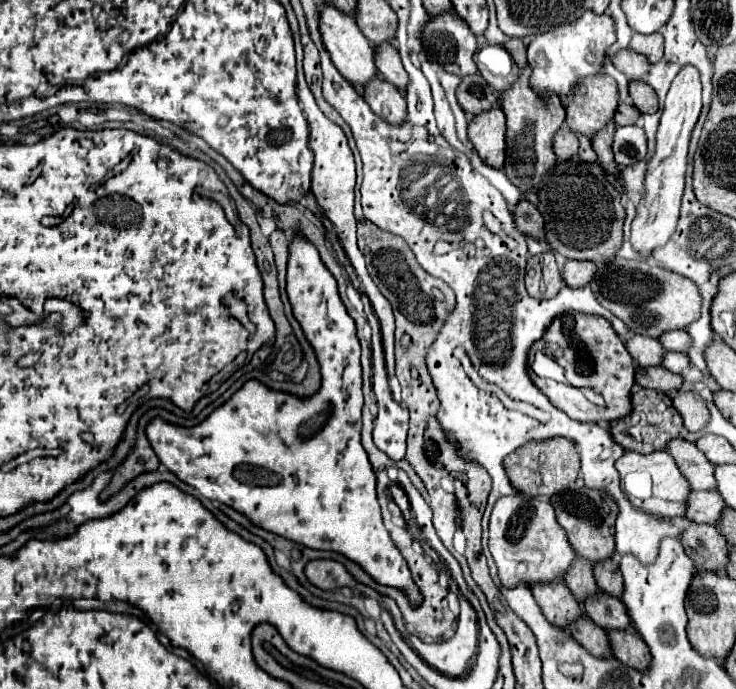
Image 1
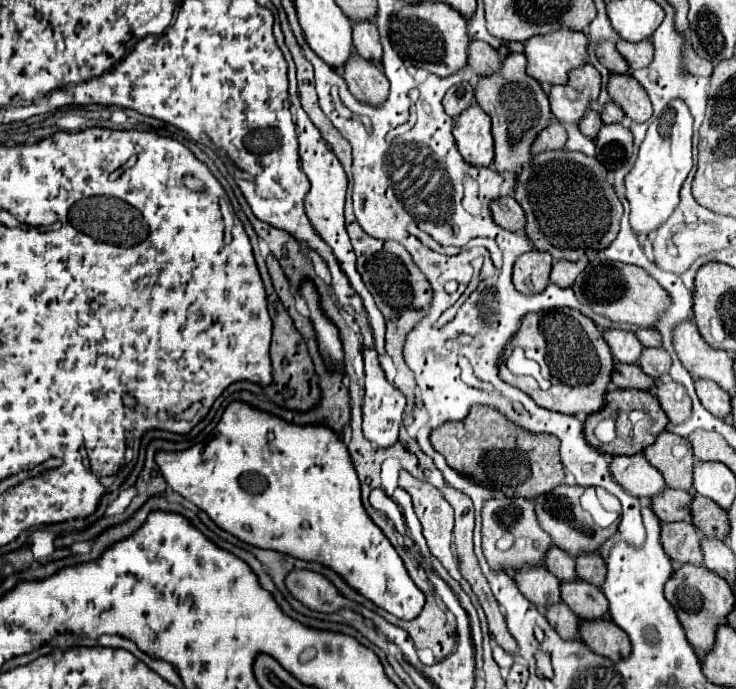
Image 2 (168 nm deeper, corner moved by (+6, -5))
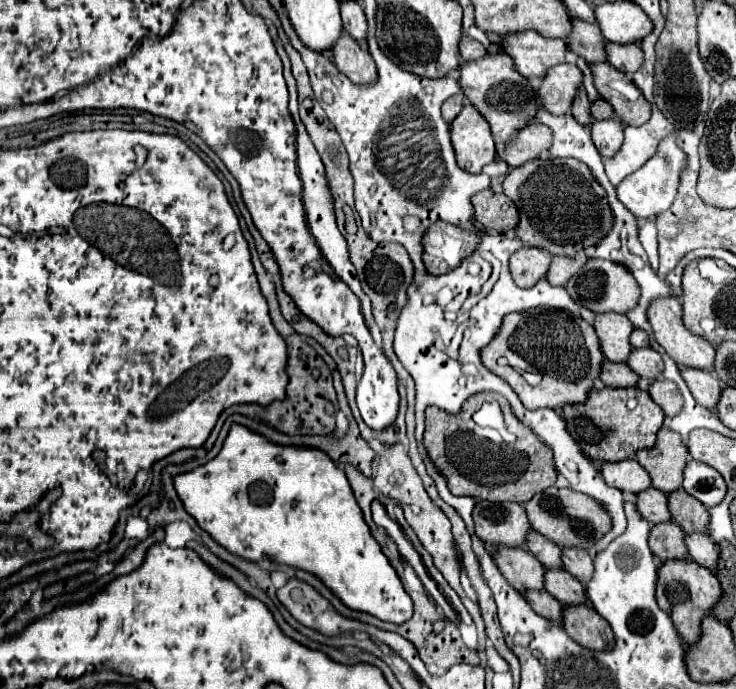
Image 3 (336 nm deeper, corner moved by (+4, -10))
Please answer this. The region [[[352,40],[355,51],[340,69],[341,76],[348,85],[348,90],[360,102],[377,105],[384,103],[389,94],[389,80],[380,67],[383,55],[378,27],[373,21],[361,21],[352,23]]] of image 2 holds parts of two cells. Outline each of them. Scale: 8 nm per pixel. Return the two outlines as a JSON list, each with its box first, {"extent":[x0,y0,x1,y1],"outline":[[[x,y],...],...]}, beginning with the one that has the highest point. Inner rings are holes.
[{"extent":[352,21,383,65],"outline":[[[373,21],[353,22],[352,40],[355,51],[361,54],[362,58],[370,59],[370,62],[381,65],[383,48],[378,27],[376,27]]]},{"extent":[340,51,389,105],"outline":[[[354,51],[340,69],[348,90],[360,102],[377,105],[389,94],[389,80],[383,69]]]}]

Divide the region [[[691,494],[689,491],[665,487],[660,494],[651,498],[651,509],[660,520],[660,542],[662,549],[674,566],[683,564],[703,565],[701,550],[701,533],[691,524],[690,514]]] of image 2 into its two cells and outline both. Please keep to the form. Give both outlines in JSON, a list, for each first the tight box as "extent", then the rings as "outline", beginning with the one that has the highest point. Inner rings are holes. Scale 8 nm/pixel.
[{"extent":[651,487,691,523],"outline":[[[665,487],[651,498],[651,509],[660,523],[691,521],[689,491]]]},{"extent":[660,521,703,566],"outline":[[[691,521],[661,523],[660,542],[662,549],[674,566],[683,564],[703,565],[701,533]]]}]

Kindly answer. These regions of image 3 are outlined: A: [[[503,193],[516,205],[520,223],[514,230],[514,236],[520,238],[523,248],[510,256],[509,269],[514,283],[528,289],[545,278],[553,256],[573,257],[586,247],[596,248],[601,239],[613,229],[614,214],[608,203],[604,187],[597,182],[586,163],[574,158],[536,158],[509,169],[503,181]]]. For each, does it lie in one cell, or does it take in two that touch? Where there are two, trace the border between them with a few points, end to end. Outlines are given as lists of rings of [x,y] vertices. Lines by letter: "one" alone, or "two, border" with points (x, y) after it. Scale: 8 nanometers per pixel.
A: two, border (523, 246), (544, 248), (553, 255)

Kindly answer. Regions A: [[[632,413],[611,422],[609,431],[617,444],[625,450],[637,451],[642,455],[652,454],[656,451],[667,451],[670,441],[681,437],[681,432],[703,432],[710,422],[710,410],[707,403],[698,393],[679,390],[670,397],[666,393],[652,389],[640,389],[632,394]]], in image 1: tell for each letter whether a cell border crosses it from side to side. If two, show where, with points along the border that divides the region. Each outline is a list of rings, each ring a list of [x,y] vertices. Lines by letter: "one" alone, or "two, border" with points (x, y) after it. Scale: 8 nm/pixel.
A: two, border (671, 397), (673, 406), (681, 417), (684, 428)

